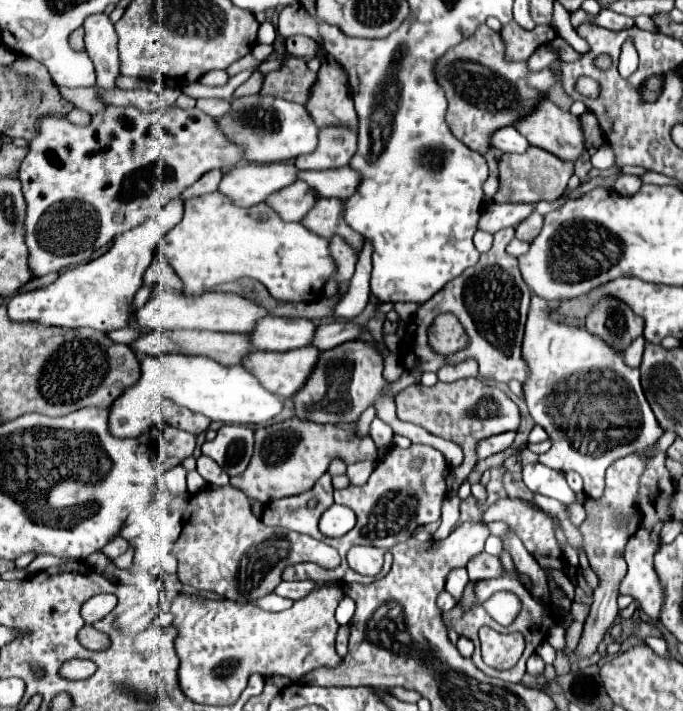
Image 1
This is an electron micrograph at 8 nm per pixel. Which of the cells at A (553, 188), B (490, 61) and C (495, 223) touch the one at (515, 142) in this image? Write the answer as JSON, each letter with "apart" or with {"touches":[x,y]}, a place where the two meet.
{"A":{"touches":[518,153]},"B":{"touches":[497,130]},"C":"apart"}

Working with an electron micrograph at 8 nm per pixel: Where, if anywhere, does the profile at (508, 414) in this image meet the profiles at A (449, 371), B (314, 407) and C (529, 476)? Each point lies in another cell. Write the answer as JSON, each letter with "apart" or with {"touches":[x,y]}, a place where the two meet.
{"A":{"touches":[457,380]},"B":{"touches":[425,428]},"C":"apart"}

